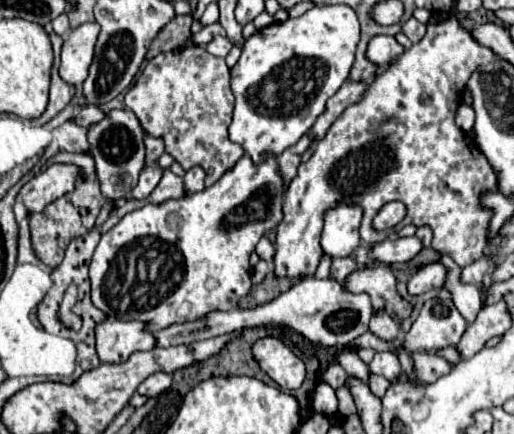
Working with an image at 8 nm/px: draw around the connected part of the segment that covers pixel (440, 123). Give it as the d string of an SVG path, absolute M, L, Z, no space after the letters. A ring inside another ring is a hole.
M451 16L443 22L427 24L425 36L409 50L405 50L401 56L397 56L389 64L389 68L375 76L373 82L369 82L369 90L365 90L361 102L349 106L337 118L337 122L333 122L327 136L317 144L309 162L299 166L297 176L287 186L283 202L283 220L277 226L274 242L273 264L277 270L277 278L307 278L315 274L319 258L323 256L323 250L319 246L323 218L325 212L335 208L337 204L353 204L363 208L365 244L381 242L391 232L399 232L407 224L427 224L433 230L433 248L439 252L447 252L459 266L467 266L483 256L493 210L481 204L481 194L485 194L487 190L497 190L497 178L481 150L455 124L455 110L461 104L461 90L465 88L471 72L481 64L489 64L491 60L495 60L495 54L489 48L479 46L459 26L457 16ZM391 200L401 200L407 206L405 222L397 224L393 230L373 230L373 216L379 212L383 204Z

